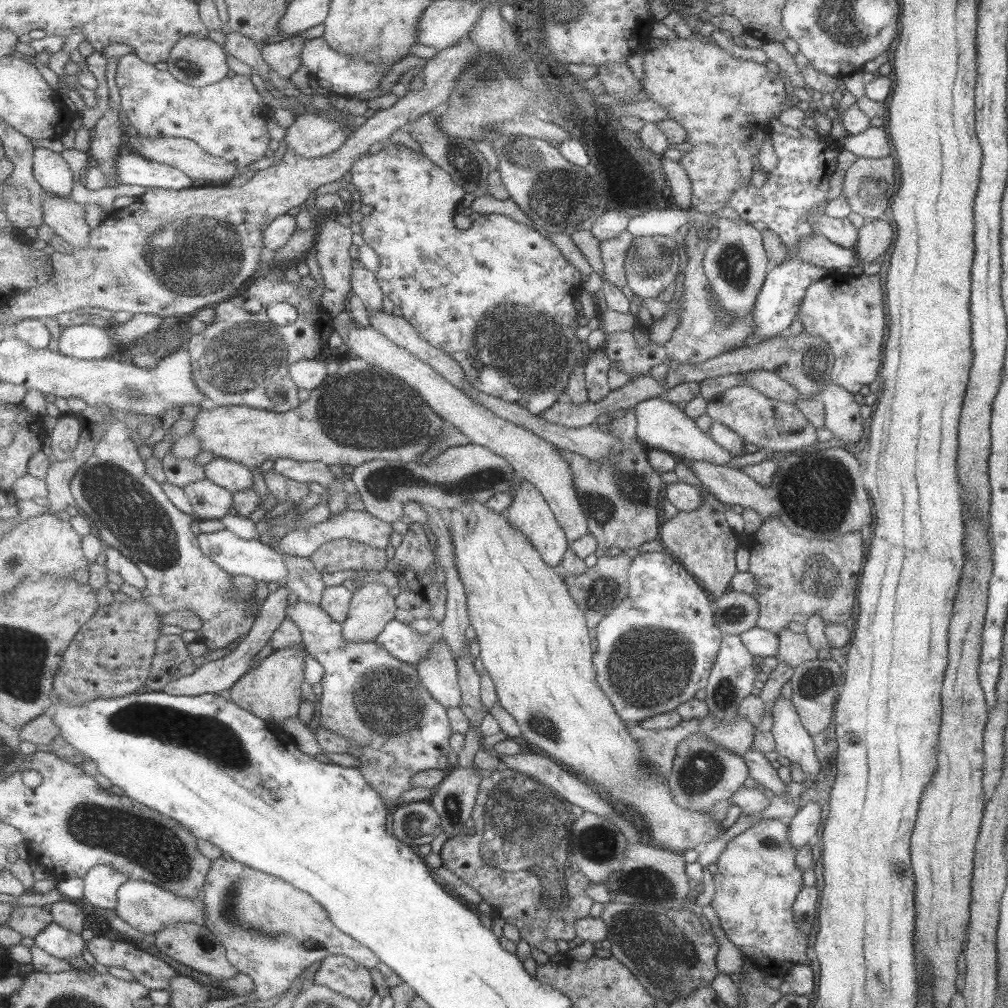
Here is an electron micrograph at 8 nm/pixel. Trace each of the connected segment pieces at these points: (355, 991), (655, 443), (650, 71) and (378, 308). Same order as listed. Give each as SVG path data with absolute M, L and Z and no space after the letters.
M345 955L324 958L315 973L314 984L328 986L356 1000L362 1007L366 1007L377 992L369 969Z
M647 398L633 406L636 418L635 436L647 448L659 449L679 457L682 461L699 460L711 464L725 465L732 458L722 446L719 446L709 433L703 433L695 421L683 414L675 404L666 402L663 398Z
M702 36L663 39L661 45L643 51L643 69L640 85L649 100L666 110L666 118L674 120L685 129L684 142L691 144L688 152L682 152L677 164L685 171L691 183L690 206L703 216L721 211L729 197L740 186L750 186L753 174L753 156L759 152L765 134L770 133L769 120L776 118L791 104L785 92L785 84L775 72L770 72L764 64L751 60L733 58L715 41L703 42Z
M359 259L354 260L352 271L353 294L363 301L364 307L371 315L383 312L383 300L385 300L384 291L376 274L376 272L367 270L359 262Z

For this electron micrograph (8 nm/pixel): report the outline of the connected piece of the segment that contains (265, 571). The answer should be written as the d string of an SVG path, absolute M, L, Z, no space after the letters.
M223 528L211 533L200 533L198 540L202 551L219 566L229 571L229 574L232 574L232 576L250 576L258 581L262 580L265 583L281 583L282 581L284 584L286 582L289 569L285 564L284 556L259 539L246 540L245 538L240 538L234 532Z

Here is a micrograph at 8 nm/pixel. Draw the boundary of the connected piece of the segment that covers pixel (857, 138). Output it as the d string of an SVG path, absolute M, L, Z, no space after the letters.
M869 126L863 132L846 135L843 146L857 158L883 158L889 156L891 150L887 137L883 127Z

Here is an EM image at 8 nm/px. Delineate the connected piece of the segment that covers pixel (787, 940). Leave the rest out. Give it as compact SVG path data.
M767 818L766 820L759 821L757 824L751 825L749 828L746 828L741 834L733 837L725 846L721 853L718 855L718 859L715 864L717 865L716 873L713 874L713 883L715 885L715 891L713 895L707 899L707 902L710 903L716 916L719 920L721 930L723 930L726 938L731 941L743 955L753 959L758 967L765 972L765 974L779 974L784 975L789 967L798 965L798 964L808 964L807 954L807 938L798 934L796 929L795 920L792 918L792 904L797 896L797 893L803 888L802 872L799 871L799 868L795 866L794 858L797 852L797 848L794 848L788 839L788 830L787 830L787 820Z

